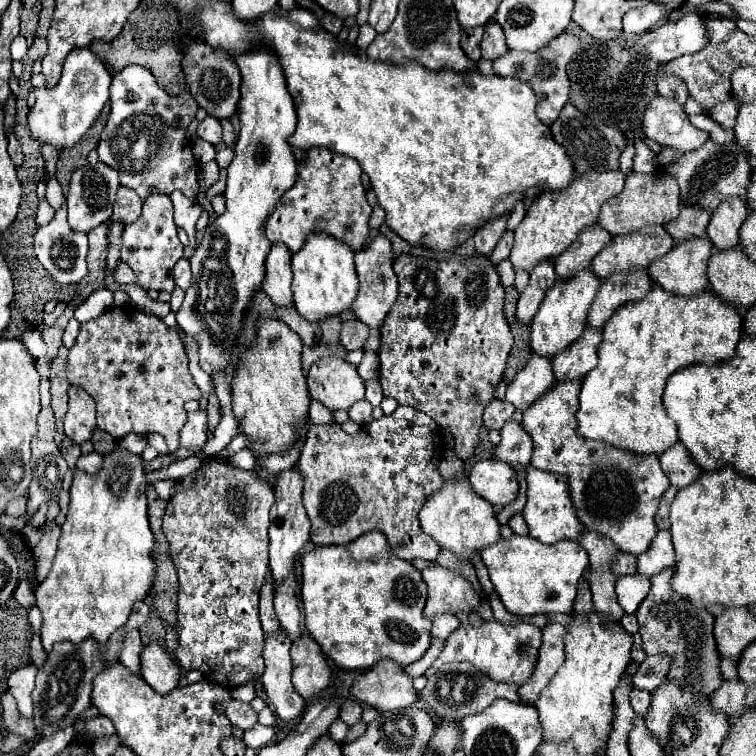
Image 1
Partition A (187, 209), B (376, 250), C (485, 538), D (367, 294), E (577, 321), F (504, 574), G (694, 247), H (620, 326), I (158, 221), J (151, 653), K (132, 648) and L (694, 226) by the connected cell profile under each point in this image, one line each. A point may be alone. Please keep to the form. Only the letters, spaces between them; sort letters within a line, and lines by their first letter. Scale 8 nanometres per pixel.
A
B D
C
E
F
G
H
I
J
K
L

